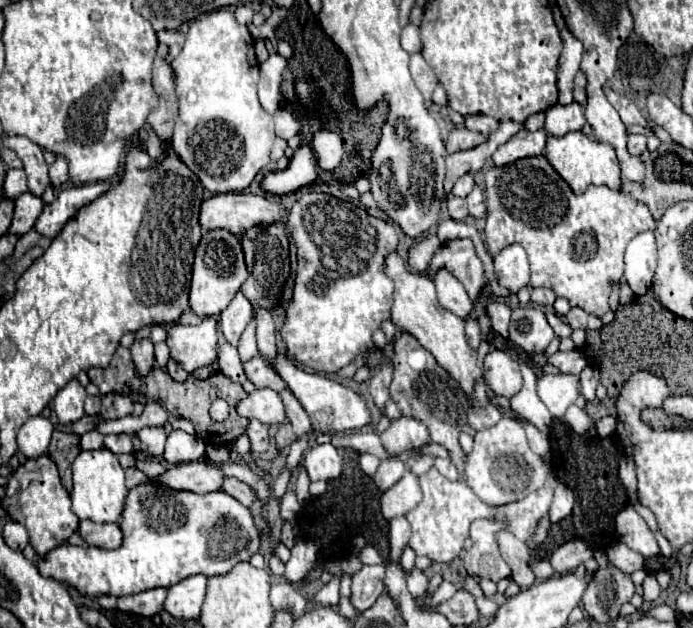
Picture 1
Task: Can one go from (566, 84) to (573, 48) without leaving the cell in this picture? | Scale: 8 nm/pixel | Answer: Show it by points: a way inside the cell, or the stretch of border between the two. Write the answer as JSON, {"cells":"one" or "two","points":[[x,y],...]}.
{"cells":"one","points":[[571,66]]}

